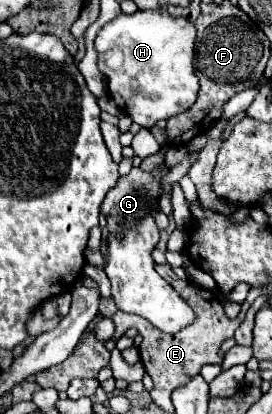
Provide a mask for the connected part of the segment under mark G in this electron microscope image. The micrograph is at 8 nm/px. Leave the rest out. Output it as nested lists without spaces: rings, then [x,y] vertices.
[[[133,168],[127,176],[119,178],[113,190],[109,190],[101,206],[109,230],[109,258],[105,272],[111,282],[111,298],[121,312],[137,314],[151,324],[163,324],[163,332],[177,332],[195,320],[195,312],[153,268],[155,262],[151,252],[159,242],[159,228],[155,226],[153,214],[159,210],[159,194],[159,182],[141,168]]]

